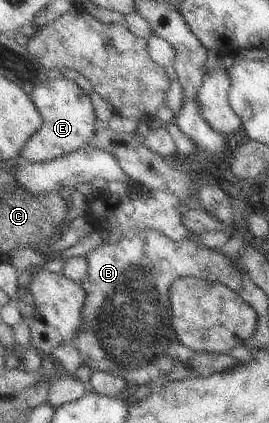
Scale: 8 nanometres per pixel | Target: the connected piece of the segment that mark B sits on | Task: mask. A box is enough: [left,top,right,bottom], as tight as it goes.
[49,229,245,388]

